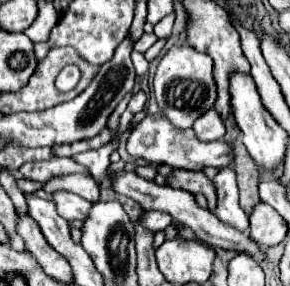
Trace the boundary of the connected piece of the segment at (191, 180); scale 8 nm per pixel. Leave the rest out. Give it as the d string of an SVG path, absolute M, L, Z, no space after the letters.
M173 171L173 177L169 177L167 181L175 189L185 189L191 193L203 193L207 197L207 203L211 203L209 207L215 209L215 203L217 203L215 187L201 171Z

